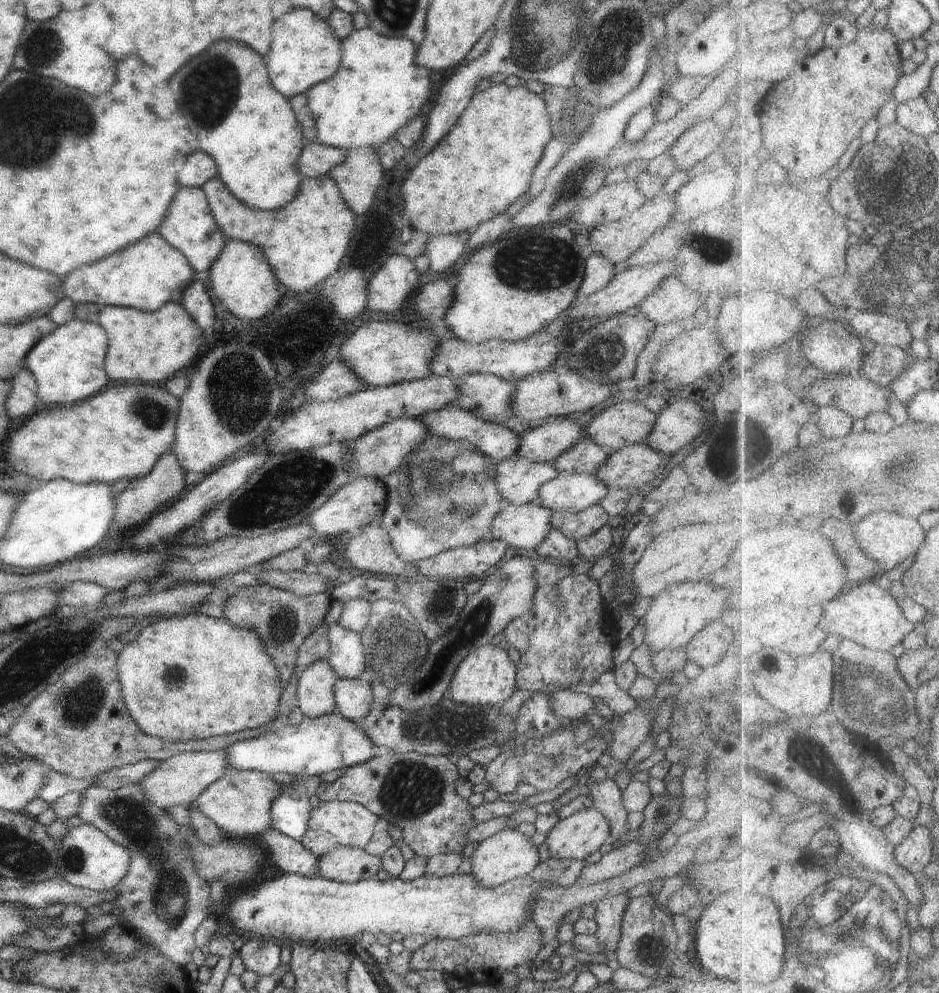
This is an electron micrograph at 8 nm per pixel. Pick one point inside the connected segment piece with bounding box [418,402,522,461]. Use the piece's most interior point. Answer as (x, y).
(451, 422)

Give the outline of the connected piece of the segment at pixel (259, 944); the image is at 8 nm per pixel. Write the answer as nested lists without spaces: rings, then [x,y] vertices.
[[[256,938],[247,940],[238,952],[246,970],[258,976],[272,975],[282,962],[282,952],[278,941]]]

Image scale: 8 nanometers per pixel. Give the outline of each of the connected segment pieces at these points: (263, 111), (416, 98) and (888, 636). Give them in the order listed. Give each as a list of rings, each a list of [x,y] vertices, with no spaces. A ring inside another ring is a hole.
[[[234,40],[210,44],[210,50],[206,48],[206,52],[194,56],[170,78],[170,86],[178,96],[180,110],[184,110],[188,124],[198,136],[200,148],[214,158],[218,166],[218,179],[238,200],[250,208],[266,212],[278,210],[294,200],[302,184],[298,160],[306,143],[289,98],[272,88],[264,58],[260,54]]]
[[[370,27],[346,36],[340,72],[305,92],[316,122],[317,141],[341,149],[377,149],[385,140],[395,138],[398,128],[420,112],[432,93],[431,71],[414,64],[419,50],[411,40],[388,38]]]
[[[877,580],[856,586],[850,594],[832,600],[830,610],[822,618],[822,626],[826,632],[846,636],[858,644],[868,646],[881,652],[892,651],[898,645],[904,645],[906,638],[916,630],[917,624],[910,622],[899,604],[899,600],[891,592],[882,587]]]

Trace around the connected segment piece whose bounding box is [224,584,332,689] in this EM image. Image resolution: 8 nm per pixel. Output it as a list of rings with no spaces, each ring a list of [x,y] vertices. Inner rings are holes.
[[[267,584],[246,586],[234,592],[224,606],[224,618],[233,626],[246,630],[256,630],[258,638],[265,645],[266,654],[274,662],[282,681],[282,689],[286,688],[294,668],[298,648],[316,628],[324,625],[325,615],[332,603],[331,596],[317,593],[306,597],[295,597],[292,592],[280,588],[273,588]]]

